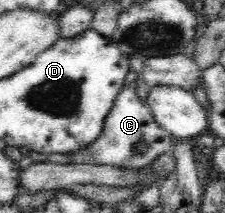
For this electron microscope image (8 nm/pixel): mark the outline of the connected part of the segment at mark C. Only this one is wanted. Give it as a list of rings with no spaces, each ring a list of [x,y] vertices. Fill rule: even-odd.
[[[131,83],[123,86],[117,93],[109,114],[105,116],[101,134],[86,148],[79,148],[77,151],[67,152],[69,165],[89,164],[95,166],[113,166],[127,171],[142,171],[150,164],[171,149],[175,138],[169,132],[164,131],[153,118],[151,109],[142,102],[142,99],[135,93],[135,85]],[[142,144],[148,144],[148,151],[144,155],[135,154],[135,147],[138,149]]]

